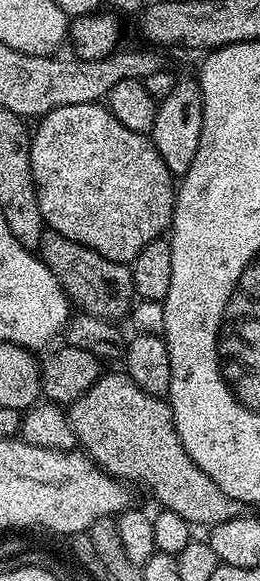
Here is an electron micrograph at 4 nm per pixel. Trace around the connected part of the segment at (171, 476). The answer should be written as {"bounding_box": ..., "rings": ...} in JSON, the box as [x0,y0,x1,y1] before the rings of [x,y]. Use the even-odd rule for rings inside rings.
{"bounding_box":[69,373,241,529],"rings":[[[107,373],[100,374],[98,381],[95,382],[94,385],[92,385],[92,387],[90,389],[88,389],[88,391],[86,391],[86,393],[84,393],[79,400],[76,401],[76,403],[70,404],[69,418],[71,420],[71,424],[73,425],[73,433],[75,434],[76,444],[78,444],[78,446],[80,448],[82,448],[82,450],[87,454],[87,456],[89,456],[89,458],[95,462],[96,467],[101,468],[102,471],[107,472],[107,474],[112,475],[115,479],[120,480],[128,485],[134,485],[134,483],[136,483],[137,486],[144,487],[145,490],[151,491],[152,497],[155,498],[156,501],[160,503],[158,505],[160,508],[166,509],[168,511],[172,511],[173,513],[181,513],[181,517],[185,517],[185,521],[187,523],[190,523],[192,525],[198,525],[198,523],[200,523],[200,525],[203,526],[204,529],[207,529],[212,526],[213,521],[222,521],[224,519],[235,518],[237,512],[240,510],[241,504],[240,504],[239,500],[229,498],[228,495],[225,492],[223,492],[223,490],[221,490],[221,488],[219,488],[219,486],[215,482],[213,482],[211,480],[211,478],[209,478],[207,476],[207,474],[205,474],[204,471],[201,470],[200,467],[198,465],[196,465],[196,463],[194,463],[194,461],[191,460],[191,458],[189,457],[189,453],[185,453],[185,449],[183,448],[183,446],[181,444],[179,444],[179,438],[175,434],[171,433],[171,432],[174,432],[174,430],[175,430],[175,423],[174,423],[174,421],[171,420],[171,404],[170,404],[170,402],[168,402],[168,400],[166,398],[163,398],[163,397],[160,397],[157,395],[150,395],[149,393],[145,393],[145,389],[141,389],[140,387],[138,387],[138,385],[136,385],[136,383],[133,382],[132,379],[130,379],[126,373],[119,373],[119,375],[107,375]],[[155,431],[167,431],[167,433],[171,433],[171,434],[167,434],[168,436],[163,435],[160,437],[159,447],[155,447]]]}

